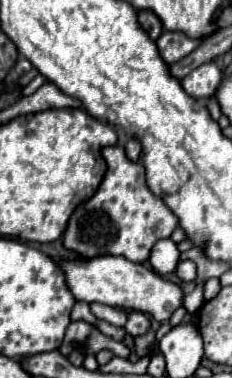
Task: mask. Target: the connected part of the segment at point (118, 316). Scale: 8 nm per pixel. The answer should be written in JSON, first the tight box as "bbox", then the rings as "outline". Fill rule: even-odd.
{"bbox":[89,303,127,323],"outline":[[[91,303],[89,309],[95,317],[109,321],[109,323],[125,323],[125,317],[127,317],[125,311],[121,311],[117,307],[101,307],[101,303]]]}

